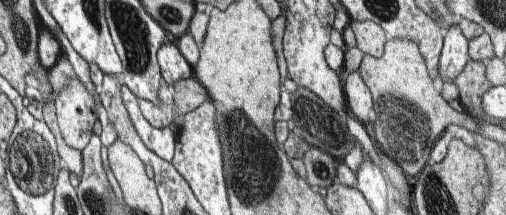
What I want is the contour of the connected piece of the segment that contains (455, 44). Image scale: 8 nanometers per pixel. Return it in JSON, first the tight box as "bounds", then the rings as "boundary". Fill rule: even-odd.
{"bounds":[438,25,469,82],"boundary":[[[458,25],[450,26],[443,35],[443,47],[439,56],[438,72],[442,82],[454,82],[469,61],[469,40]]]}

